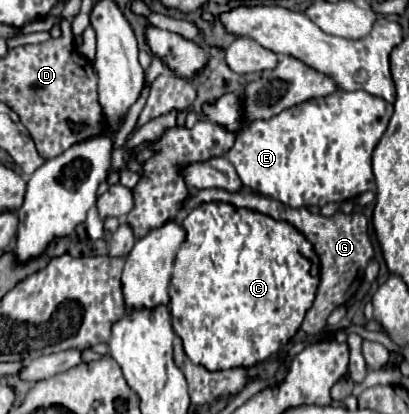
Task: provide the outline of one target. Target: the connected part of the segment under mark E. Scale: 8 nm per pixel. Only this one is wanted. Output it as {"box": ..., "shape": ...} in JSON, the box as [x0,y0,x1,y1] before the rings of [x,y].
{"box":[204,88,392,208],"shape":[[[338,88],[330,96],[282,110],[270,120],[252,120],[246,130],[242,130],[244,102],[240,102],[240,96],[224,94],[216,104],[204,106],[204,114],[210,122],[224,126],[228,132],[238,132],[230,148],[230,162],[242,184],[292,208],[322,208],[328,202],[340,204],[368,190],[374,192],[372,152],[392,118],[392,110],[392,104],[364,90],[348,92]]]}

